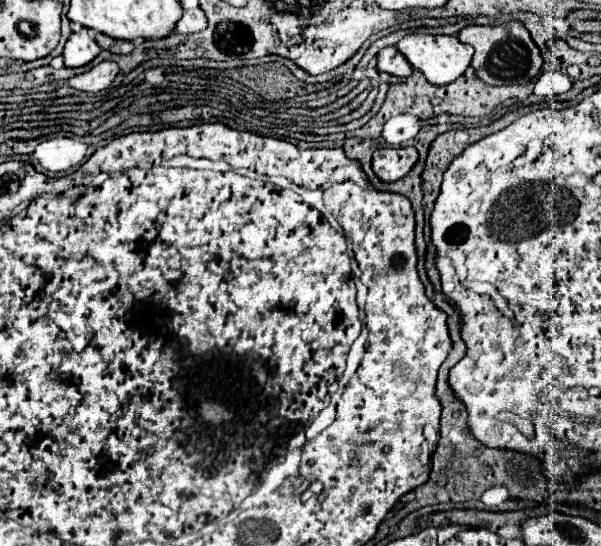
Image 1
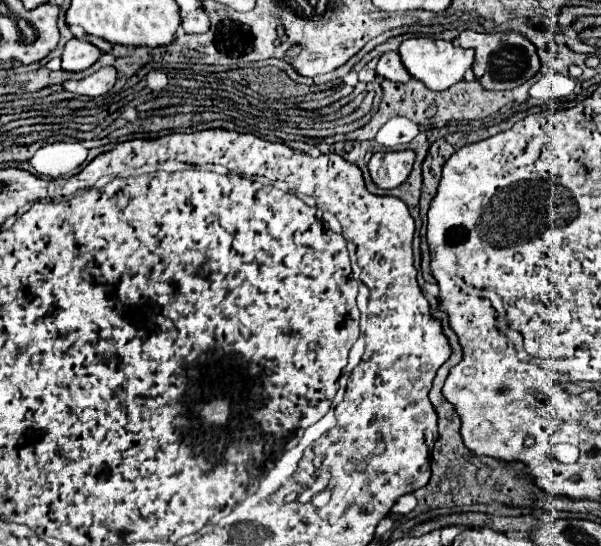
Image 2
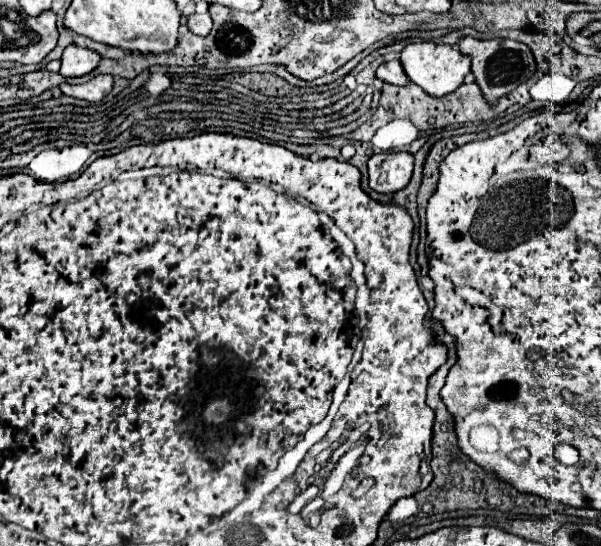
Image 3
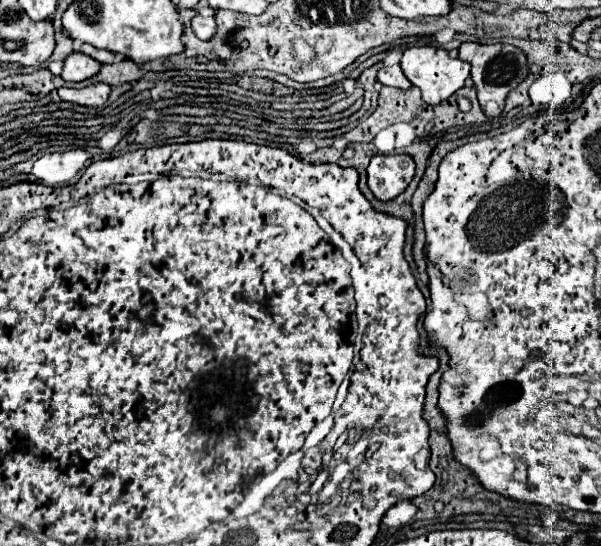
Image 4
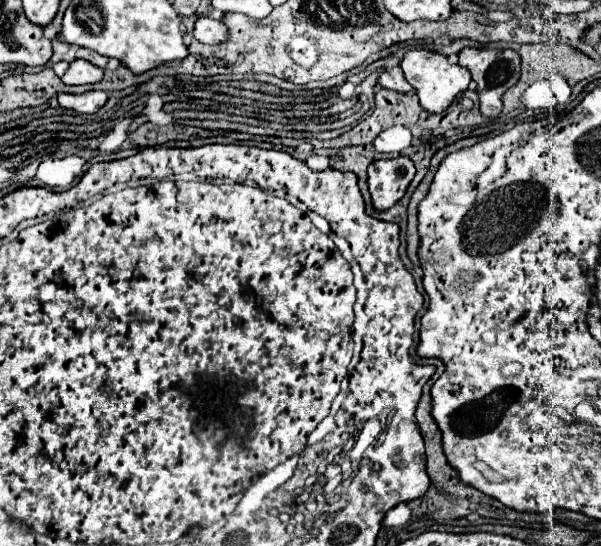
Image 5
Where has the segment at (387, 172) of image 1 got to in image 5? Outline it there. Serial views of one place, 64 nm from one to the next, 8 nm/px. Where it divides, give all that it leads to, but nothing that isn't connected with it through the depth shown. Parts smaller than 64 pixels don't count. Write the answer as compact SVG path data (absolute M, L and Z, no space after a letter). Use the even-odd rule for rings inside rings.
M410 158L376 160L368 168L368 186L374 210L388 210L406 194L416 170Z

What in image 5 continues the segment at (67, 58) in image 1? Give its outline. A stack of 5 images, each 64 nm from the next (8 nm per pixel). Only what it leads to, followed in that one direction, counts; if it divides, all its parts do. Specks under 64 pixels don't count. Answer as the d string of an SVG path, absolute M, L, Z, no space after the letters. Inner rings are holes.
M74 60L68 68L68 72L62 76L62 82L68 86L96 84L102 80L102 76L104 76L104 72L98 66L86 62L86 60Z

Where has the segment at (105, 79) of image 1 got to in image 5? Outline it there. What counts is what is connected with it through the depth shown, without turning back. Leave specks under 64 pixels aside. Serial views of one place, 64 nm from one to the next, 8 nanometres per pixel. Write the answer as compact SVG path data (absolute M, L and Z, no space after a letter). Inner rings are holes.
M84 92L84 94L58 94L58 104L66 110L74 110L78 114L96 114L106 104L106 92Z

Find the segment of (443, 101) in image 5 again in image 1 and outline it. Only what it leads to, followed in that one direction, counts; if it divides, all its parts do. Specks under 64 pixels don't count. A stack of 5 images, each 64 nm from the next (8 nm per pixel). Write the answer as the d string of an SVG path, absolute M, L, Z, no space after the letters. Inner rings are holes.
M408 34L404 36L396 48L402 52L402 56L410 62L410 66L424 74L424 78L434 86L444 86L460 78L466 68L472 62L474 48L468 44L462 44L456 36L430 36L430 34Z

